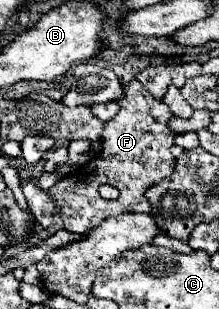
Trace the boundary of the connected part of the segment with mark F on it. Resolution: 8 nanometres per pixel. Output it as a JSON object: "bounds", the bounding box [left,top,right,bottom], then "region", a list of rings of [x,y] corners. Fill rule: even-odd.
{"bounds":[49,79,175,233],"region":[[[137,79],[125,85],[125,97],[119,101],[119,113],[103,125],[103,149],[99,157],[87,161],[81,165],[81,169],[73,171],[67,179],[49,189],[49,195],[61,207],[61,219],[67,231],[87,233],[103,219],[121,213],[151,213],[151,205],[145,199],[147,187],[169,177],[175,169],[175,157],[169,151],[175,135],[167,127],[171,117],[173,115],[169,107],[163,101],[151,97]],[[103,183],[119,189],[117,201],[107,201],[99,195],[99,185]]]}

